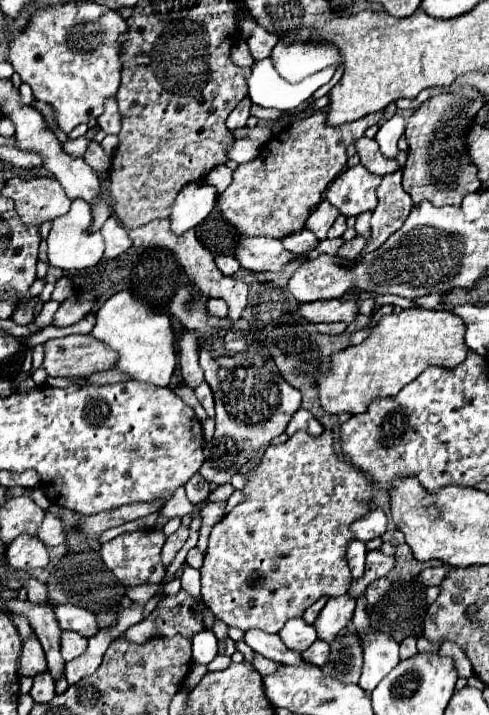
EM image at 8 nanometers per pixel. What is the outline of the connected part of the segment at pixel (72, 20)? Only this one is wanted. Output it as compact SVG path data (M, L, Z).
M67 2L63 6L47 6L33 14L29 26L17 34L9 44L7 62L13 64L15 72L25 84L31 86L35 100L53 104L57 114L59 128L69 134L77 124L89 122L103 112L103 98L115 96L121 80L121 60L119 60L119 42L117 36L127 30L125 20L117 10L85 4L85 2Z

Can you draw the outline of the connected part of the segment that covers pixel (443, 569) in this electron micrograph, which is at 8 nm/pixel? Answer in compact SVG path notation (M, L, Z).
M439 566L439 568L427 568L423 570L417 580L421 582L421 586L439 586L441 580L445 578L447 574L447 566Z

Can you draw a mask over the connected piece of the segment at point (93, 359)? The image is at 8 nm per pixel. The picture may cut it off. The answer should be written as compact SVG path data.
M91 336L53 338L43 344L43 368L49 376L89 376L109 370L117 354Z

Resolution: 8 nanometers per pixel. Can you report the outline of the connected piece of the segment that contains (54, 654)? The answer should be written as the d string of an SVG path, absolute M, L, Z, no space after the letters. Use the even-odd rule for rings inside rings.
M9 598L5 602L7 612L11 618L15 616L25 616L35 632L35 636L39 638L45 656L47 656L47 664L49 664L49 672L53 674L53 678L57 678L63 668L65 668L65 660L59 654L59 636L61 636L61 628L55 620L55 614L51 610L49 604L35 604L29 600L21 600L21 598Z

